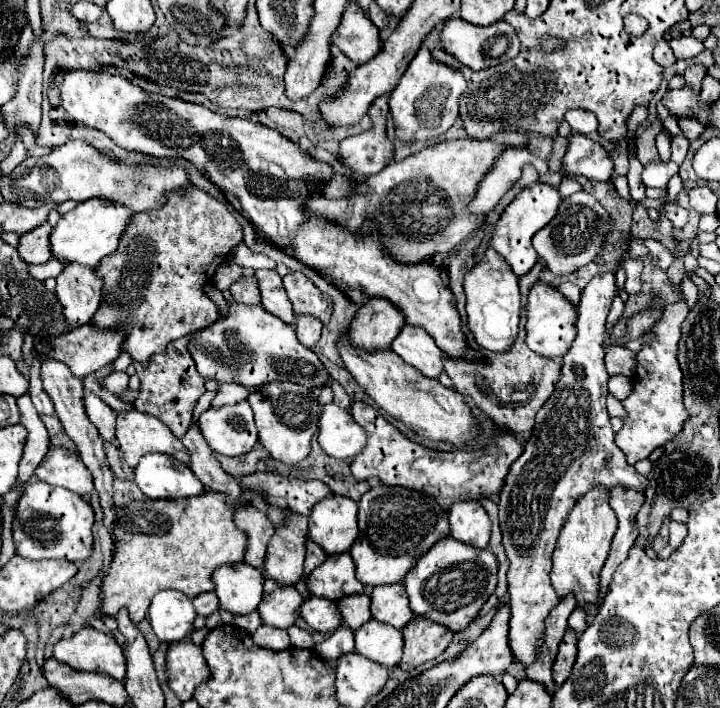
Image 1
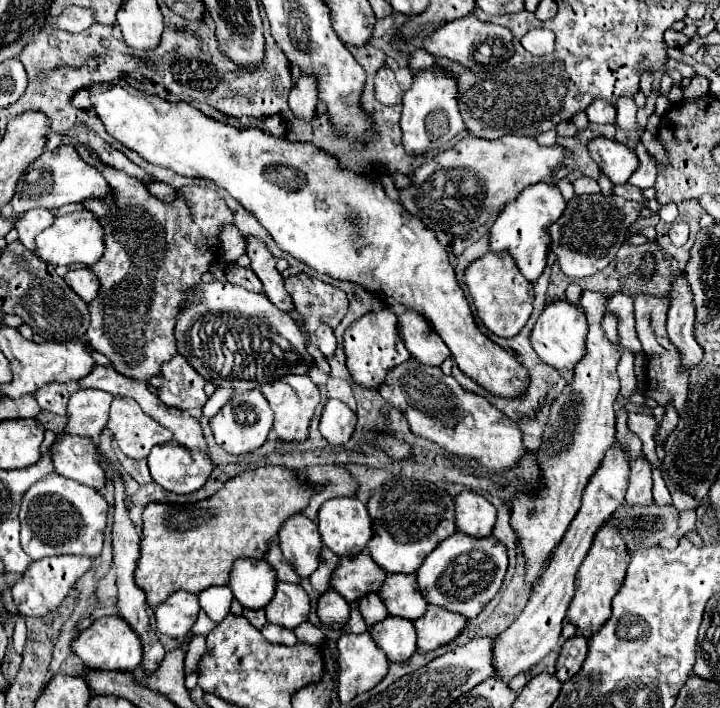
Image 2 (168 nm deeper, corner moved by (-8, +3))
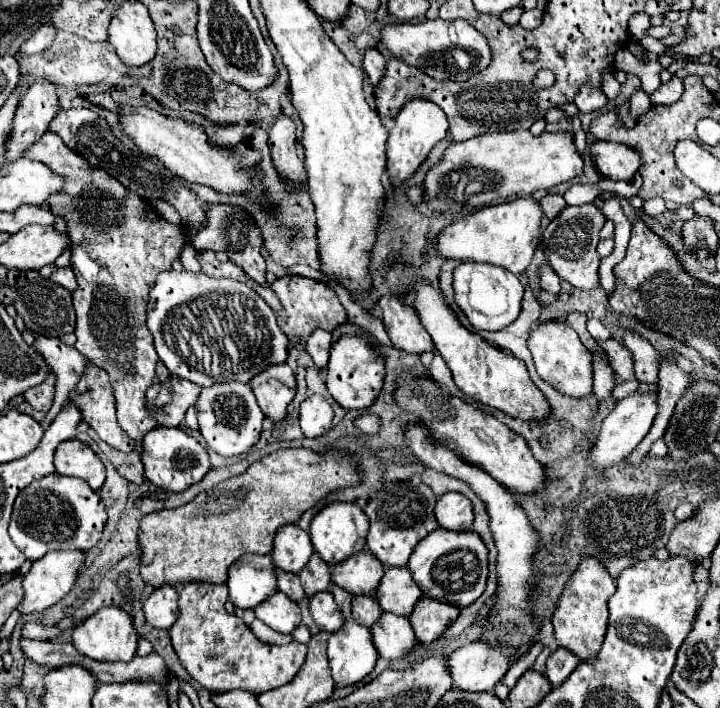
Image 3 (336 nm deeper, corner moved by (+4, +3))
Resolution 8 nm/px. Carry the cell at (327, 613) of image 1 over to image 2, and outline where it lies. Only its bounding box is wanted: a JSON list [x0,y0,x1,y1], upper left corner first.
[316,588,350,630]

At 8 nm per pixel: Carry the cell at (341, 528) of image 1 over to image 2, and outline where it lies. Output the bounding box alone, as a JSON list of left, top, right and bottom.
[318,496,372,556]

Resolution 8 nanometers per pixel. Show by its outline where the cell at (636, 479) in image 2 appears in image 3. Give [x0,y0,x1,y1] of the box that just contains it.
[628,360,688,466]

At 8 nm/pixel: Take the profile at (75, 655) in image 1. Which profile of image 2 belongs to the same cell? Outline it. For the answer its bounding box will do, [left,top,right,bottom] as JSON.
[70,616,142,672]

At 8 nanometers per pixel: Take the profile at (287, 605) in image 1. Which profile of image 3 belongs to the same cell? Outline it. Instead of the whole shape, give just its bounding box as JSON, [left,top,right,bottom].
[254,592,300,634]

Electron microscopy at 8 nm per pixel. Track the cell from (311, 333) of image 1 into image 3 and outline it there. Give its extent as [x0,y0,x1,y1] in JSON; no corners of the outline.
[306,330,332,368]

